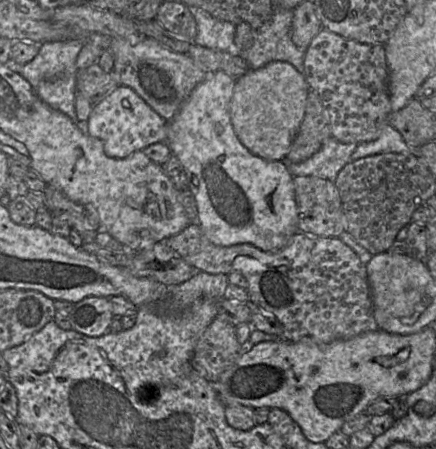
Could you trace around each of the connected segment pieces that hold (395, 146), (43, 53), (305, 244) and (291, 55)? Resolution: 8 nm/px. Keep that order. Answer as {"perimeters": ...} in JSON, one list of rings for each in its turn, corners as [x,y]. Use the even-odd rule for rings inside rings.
{"perimeters":[[[[388,122],[376,140],[359,143],[350,158],[355,161],[382,153],[414,154],[414,149],[407,145],[401,133]]],[[[79,39],[52,41],[39,44],[37,55],[29,63],[20,65],[8,60],[4,65],[11,71],[18,73],[32,86],[35,94],[48,106],[70,117],[79,127],[86,132],[86,123],[80,123],[76,119],[76,59],[84,42]]],[[[192,222],[179,233],[161,241],[174,249],[197,271],[226,275],[231,271],[242,273],[247,280],[250,303],[274,314],[284,328],[284,340],[328,344],[379,329],[373,315],[366,265],[339,237],[315,236],[298,231],[280,250],[266,252],[248,243],[214,245],[205,237],[200,226]]],[[[274,3],[272,17],[254,31],[252,44],[241,53],[250,69],[259,69],[273,61],[283,61],[304,75],[305,51],[291,39],[293,14],[293,10],[276,8]]]]}

